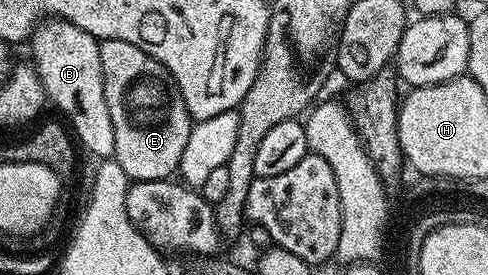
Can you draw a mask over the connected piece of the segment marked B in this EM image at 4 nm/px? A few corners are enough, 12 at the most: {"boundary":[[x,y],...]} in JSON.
{"boundary":[[58,18],[31,33],[52,105],[98,159],[115,136],[98,39]]}

